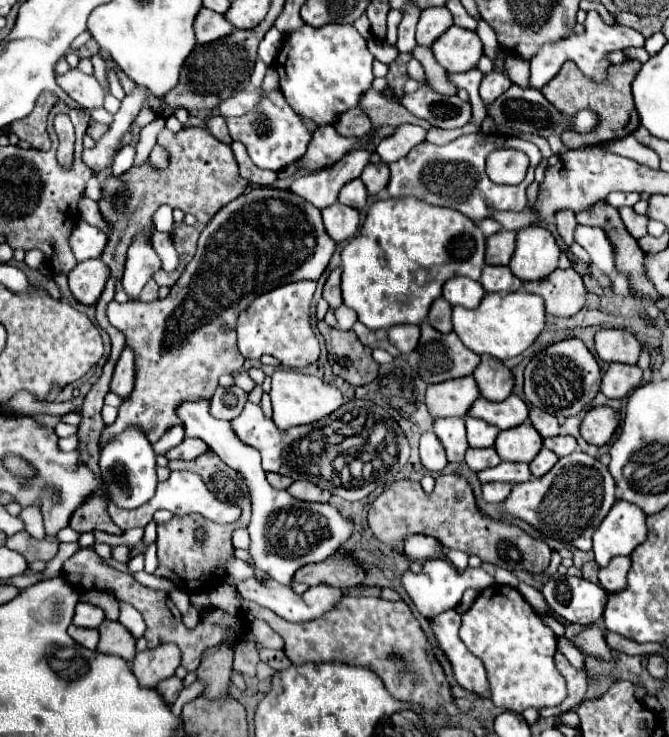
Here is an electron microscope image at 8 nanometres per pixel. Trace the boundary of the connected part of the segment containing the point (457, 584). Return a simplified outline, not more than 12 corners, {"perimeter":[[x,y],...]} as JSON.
{"perimeter":[[446,559],[406,571],[402,587],[426,619],[458,607],[466,589],[482,591],[494,577],[458,571]]}

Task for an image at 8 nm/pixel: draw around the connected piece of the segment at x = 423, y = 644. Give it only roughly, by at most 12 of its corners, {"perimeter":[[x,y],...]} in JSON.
{"perimeter":[[342,595],[290,623],[243,598],[292,665],[344,661],[394,699],[458,713],[404,601]]}

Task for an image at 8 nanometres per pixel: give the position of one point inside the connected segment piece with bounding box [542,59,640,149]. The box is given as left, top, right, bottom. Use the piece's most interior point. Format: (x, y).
(569, 92)

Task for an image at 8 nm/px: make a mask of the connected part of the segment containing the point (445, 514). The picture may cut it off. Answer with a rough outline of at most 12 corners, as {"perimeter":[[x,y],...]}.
{"perimeter":[[438,475],[432,493],[394,481],[368,525],[402,553],[404,535],[542,573],[552,553],[484,515],[468,479]]}

